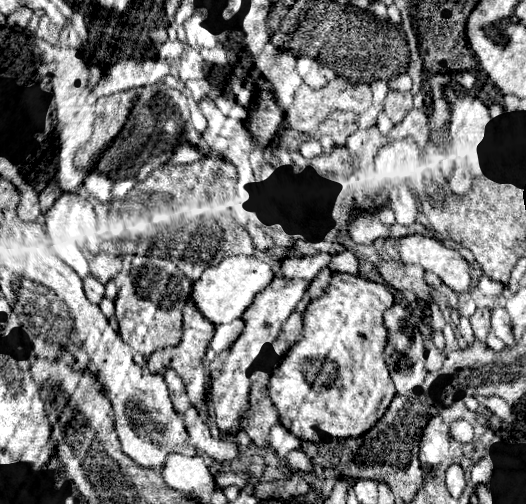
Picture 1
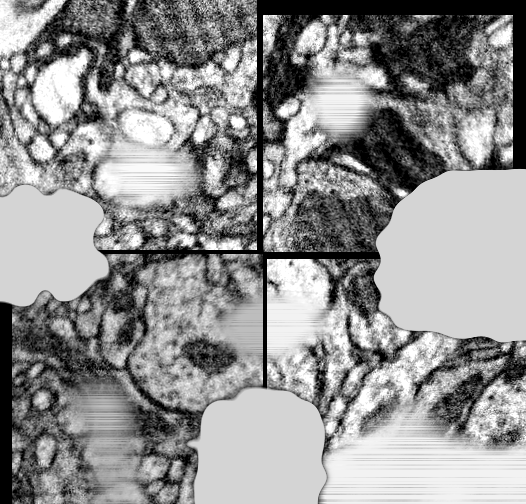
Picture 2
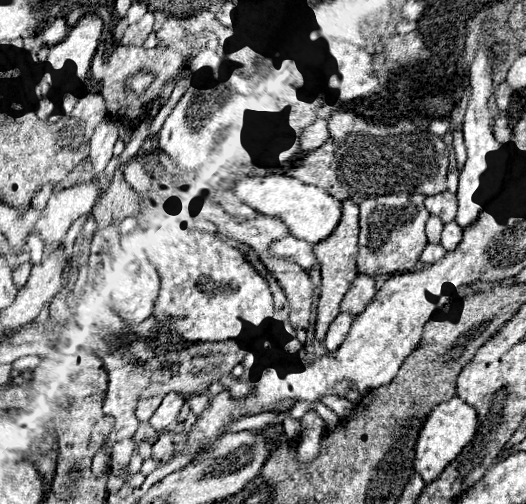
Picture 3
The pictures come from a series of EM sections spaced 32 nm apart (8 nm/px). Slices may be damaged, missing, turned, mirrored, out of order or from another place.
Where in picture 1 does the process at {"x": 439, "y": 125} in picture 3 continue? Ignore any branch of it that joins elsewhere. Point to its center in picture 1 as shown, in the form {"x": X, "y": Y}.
{"x": 97, "y": 185}

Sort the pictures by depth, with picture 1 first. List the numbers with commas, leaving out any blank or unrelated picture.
1, 2, 3

